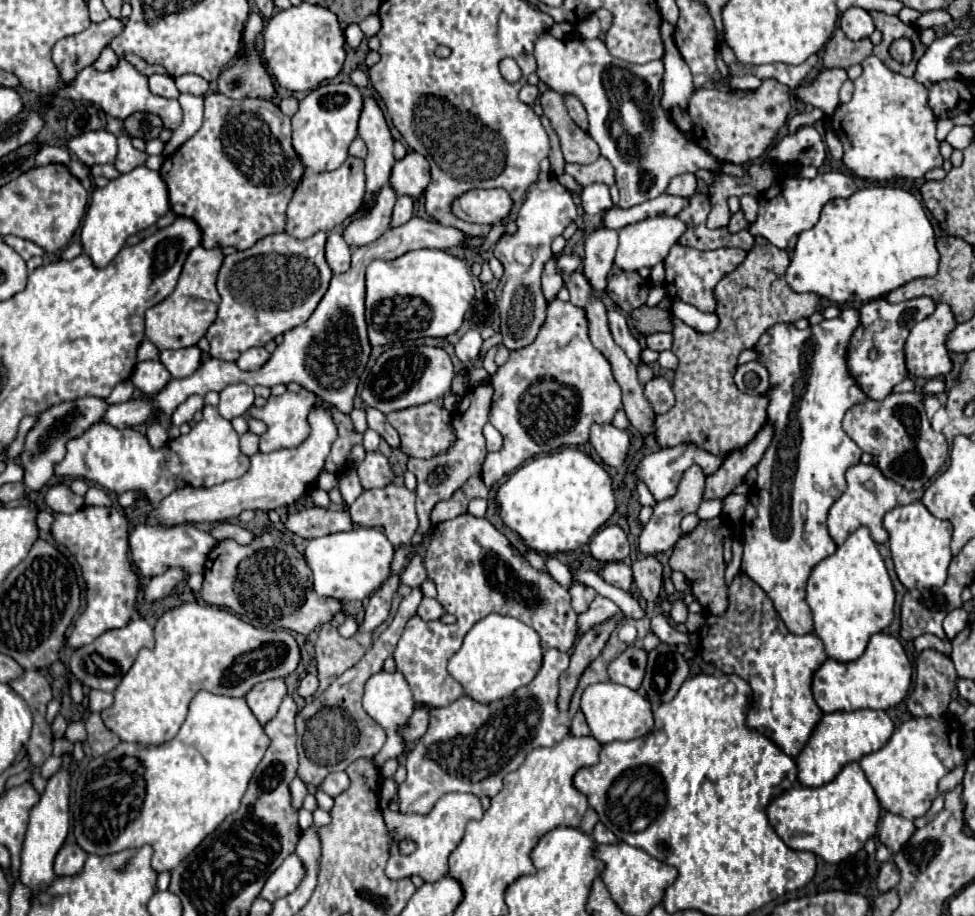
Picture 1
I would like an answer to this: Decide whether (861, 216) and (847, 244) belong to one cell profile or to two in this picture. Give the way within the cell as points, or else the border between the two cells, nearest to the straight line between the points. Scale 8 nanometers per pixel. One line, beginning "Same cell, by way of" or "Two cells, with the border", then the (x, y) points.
Same cell, by way of (854, 246)

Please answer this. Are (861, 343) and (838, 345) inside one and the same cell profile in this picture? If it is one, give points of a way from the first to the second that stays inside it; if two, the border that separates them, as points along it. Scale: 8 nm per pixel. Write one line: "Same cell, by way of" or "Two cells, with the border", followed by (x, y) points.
Two cells, with the border (858, 306), (860, 326), (854, 332), (850, 342), (848, 368), (851, 370), (852, 376), (860, 383), (862, 390), (866, 392), (869, 399)

